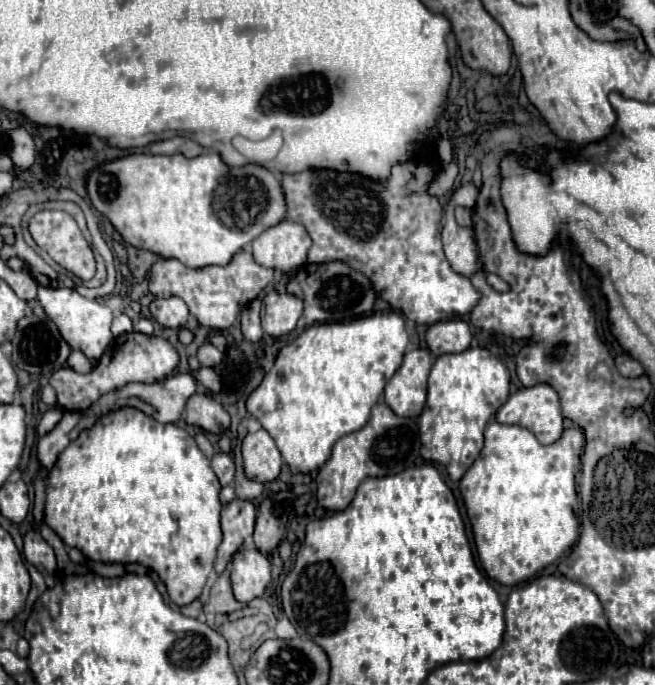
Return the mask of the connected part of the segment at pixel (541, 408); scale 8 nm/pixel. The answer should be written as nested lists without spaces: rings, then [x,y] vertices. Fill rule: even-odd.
[[[547,384],[521,388],[497,410],[499,424],[517,424],[531,430],[539,442],[551,444],[563,434],[563,416],[557,392]]]

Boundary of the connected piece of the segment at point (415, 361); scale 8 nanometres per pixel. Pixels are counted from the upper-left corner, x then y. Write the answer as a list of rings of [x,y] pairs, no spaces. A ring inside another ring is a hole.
[[[411,350],[405,354],[401,368],[385,386],[385,404],[401,418],[417,418],[427,398],[427,376],[431,370],[431,354],[427,350]]]

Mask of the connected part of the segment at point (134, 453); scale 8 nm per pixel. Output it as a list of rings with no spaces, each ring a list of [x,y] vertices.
[[[123,408],[117,412],[111,412],[107,416],[103,416],[91,430],[85,430],[77,440],[73,440],[57,458],[55,466],[49,472],[49,480],[47,480],[47,500],[45,500],[45,522],[57,532],[57,536],[71,548],[79,548],[83,552],[83,556],[87,556],[89,560],[95,562],[105,562],[105,564],[113,564],[113,562],[121,562],[121,564],[143,564],[153,568],[159,578],[165,582],[167,594],[171,598],[173,604],[177,606],[185,606],[191,604],[195,598],[199,598],[207,576],[213,570],[213,562],[215,562],[215,554],[217,554],[217,546],[223,538],[221,534],[221,526],[219,526],[219,512],[221,512],[221,502],[219,502],[219,490],[221,484],[215,478],[215,472],[211,470],[209,460],[203,456],[203,452],[197,448],[195,438],[175,426],[175,424],[161,424],[155,418],[143,414],[137,408]]]

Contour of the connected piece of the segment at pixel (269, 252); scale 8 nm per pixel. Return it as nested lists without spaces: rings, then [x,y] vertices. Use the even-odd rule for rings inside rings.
[[[283,220],[279,226],[273,226],[255,238],[253,258],[265,268],[287,272],[307,262],[309,248],[311,238],[307,230],[297,222]]]

